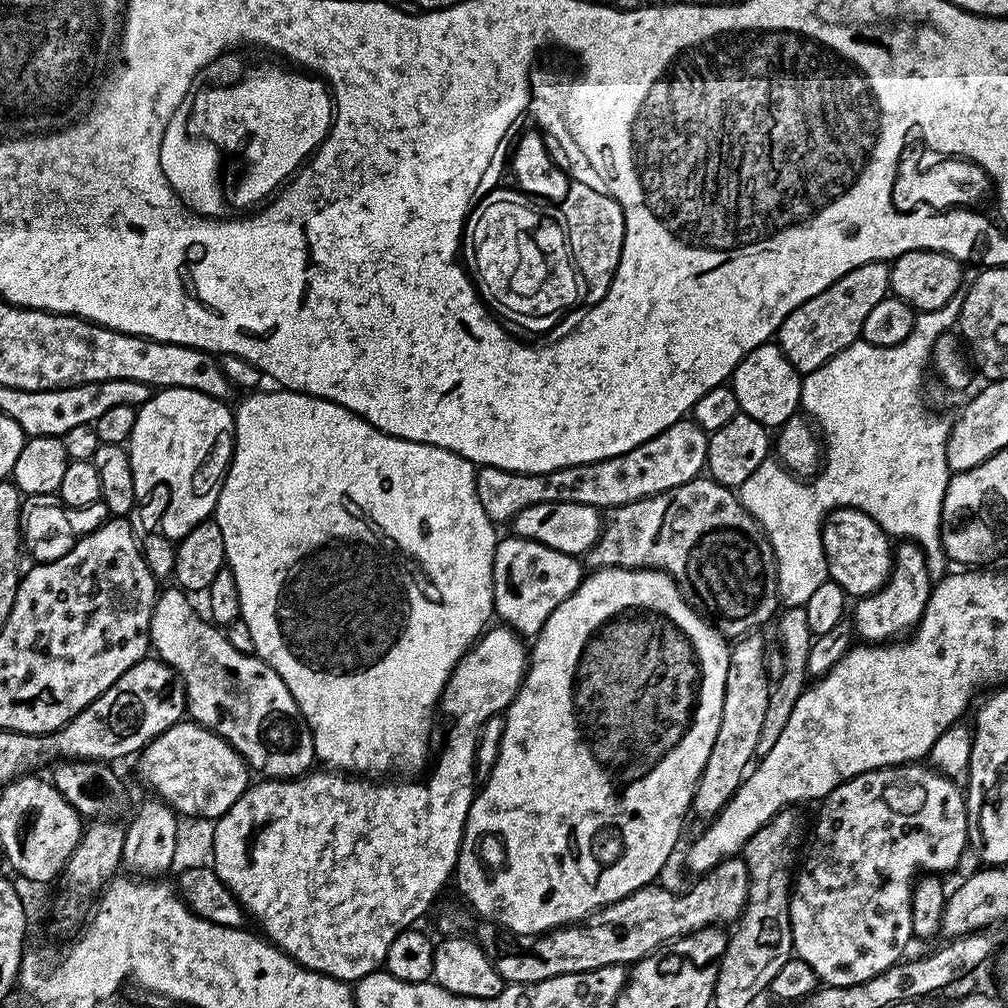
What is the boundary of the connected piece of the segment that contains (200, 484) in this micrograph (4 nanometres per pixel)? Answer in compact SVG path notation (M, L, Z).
M161 388L155 394L152 395L149 400L136 408L136 421L134 422L134 430L132 431L131 438L128 439L126 449L129 458L130 470L133 474L134 490L138 494L152 494L157 491L156 488L159 484L165 484L168 487L166 491L166 503L164 506L164 513L160 519L160 529L164 537L173 542L179 542L186 538L188 534L196 526L202 523L204 520L209 519L216 511L216 503L218 502L218 494L220 493L220 487L224 485L224 478L228 470L228 463L232 461L232 449L234 447L234 441L236 439L236 418L231 407L222 400L215 400L213 396L207 396L202 394L198 390L193 388Z

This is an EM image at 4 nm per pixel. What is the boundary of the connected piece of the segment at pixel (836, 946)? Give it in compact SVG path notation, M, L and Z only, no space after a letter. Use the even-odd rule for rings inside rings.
M917 762L858 774L825 796L819 808L808 857L803 857L791 886L792 951L827 987L854 986L899 964L907 953L908 943L914 940L910 926L912 885L921 874L945 874L959 865L970 844L968 802L957 781Z

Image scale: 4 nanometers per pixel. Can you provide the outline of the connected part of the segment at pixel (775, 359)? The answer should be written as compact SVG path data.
M769 342L750 350L732 371L730 386L738 398L743 415L754 418L769 430L779 429L800 408L801 373L786 358L779 343Z

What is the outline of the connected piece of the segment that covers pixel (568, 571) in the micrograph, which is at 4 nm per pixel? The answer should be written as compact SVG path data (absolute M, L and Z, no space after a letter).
M511 538L512 540L501 539L496 545L494 553L494 566L492 567L492 606L497 617L501 616L503 623L511 628L517 636L521 638L534 638L540 632L540 628L546 622L546 618L550 618L550 614L554 614L554 610L558 610L558 606L562 602L566 602L566 598L570 598L570 594L574 594L574 590L579 586L580 581L584 579L586 572L582 567L581 561L577 557L570 554L562 554L558 550L550 550L550 546L542 546L533 540L522 540L519 538Z

